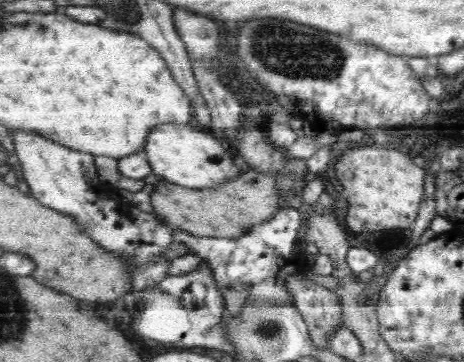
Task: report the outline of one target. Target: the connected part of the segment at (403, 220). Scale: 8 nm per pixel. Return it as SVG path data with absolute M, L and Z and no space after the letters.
M378 141L372 143L370 147L358 147L358 149L348 149L338 157L332 168L338 183L348 189L348 211L346 213L345 223L347 229L354 232L380 231L392 228L409 228L413 225L417 217L417 209L421 205L421 199L424 198L425 190L425 171L412 162L412 159L406 153L392 151L380 145Z

